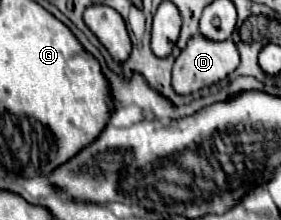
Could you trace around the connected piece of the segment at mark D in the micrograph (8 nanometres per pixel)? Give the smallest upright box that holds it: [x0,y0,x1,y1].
[172,34,240,96]

